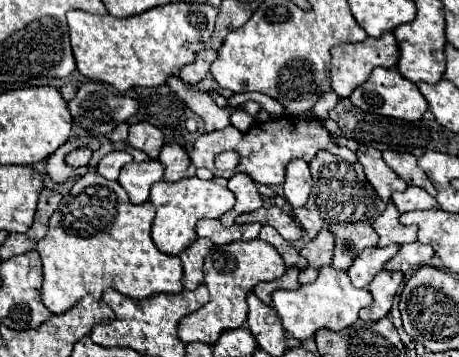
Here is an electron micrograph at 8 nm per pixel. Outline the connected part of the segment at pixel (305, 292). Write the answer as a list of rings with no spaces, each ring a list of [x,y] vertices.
[[[322,267],[318,279],[310,285],[302,285],[296,291],[282,291],[282,289],[274,291],[272,305],[278,311],[286,333],[290,333],[298,341],[304,341],[310,339],[318,329],[342,331],[354,325],[358,319],[358,311],[362,307],[372,305],[372,295],[368,293],[368,289],[356,289],[350,283],[346,271],[336,271],[334,267]]]

